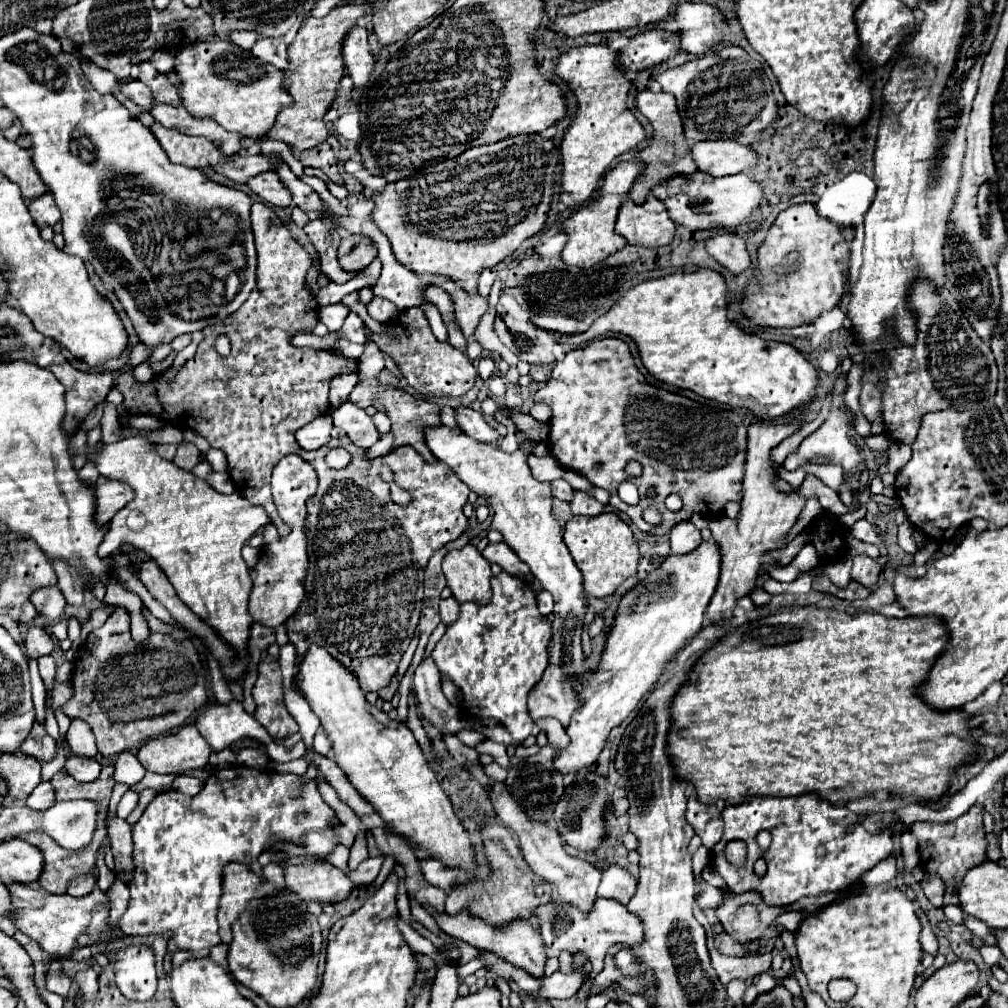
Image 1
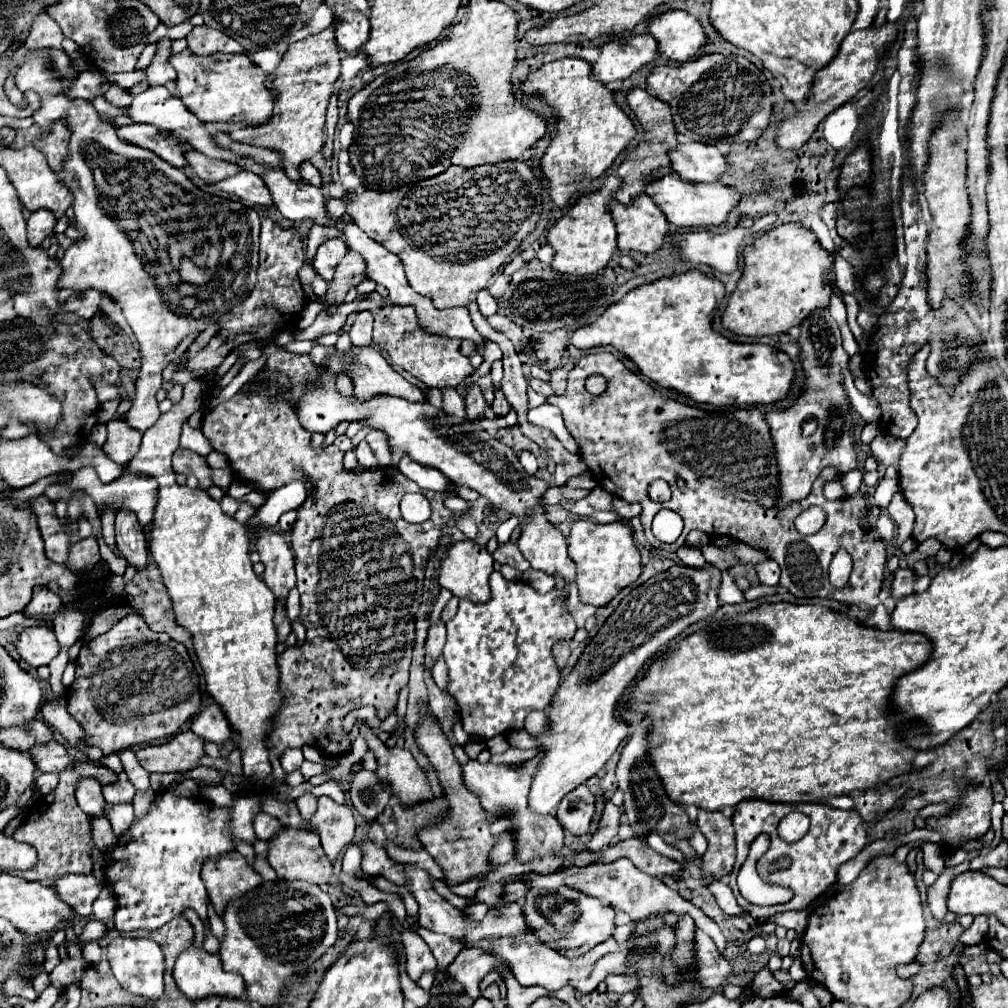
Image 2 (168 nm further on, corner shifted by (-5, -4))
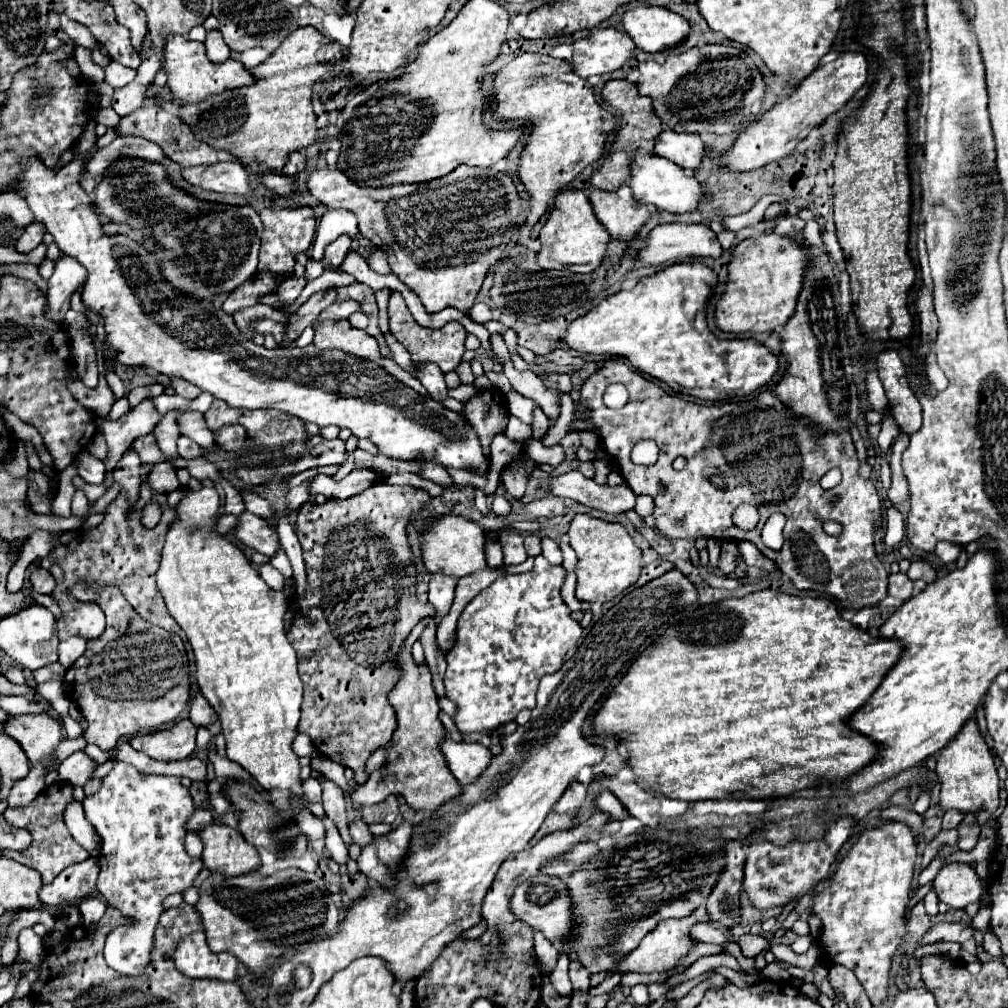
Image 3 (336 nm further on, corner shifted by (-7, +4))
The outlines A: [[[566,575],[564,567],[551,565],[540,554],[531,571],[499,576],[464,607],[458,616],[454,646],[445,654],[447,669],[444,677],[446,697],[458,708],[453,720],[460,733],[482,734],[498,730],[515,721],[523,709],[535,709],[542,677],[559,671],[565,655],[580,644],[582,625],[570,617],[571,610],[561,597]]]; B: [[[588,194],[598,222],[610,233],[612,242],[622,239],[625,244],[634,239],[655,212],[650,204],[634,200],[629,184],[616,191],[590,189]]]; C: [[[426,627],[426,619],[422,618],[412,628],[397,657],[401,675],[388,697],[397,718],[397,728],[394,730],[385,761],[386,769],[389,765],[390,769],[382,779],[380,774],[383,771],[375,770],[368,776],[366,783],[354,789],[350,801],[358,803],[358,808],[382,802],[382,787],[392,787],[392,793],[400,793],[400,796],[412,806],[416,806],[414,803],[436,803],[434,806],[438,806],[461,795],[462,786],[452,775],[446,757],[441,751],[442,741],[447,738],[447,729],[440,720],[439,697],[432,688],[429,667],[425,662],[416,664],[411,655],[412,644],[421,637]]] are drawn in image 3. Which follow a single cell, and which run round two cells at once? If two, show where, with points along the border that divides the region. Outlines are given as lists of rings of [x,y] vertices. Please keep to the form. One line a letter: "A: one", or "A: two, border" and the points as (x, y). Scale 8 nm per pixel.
A: one
B: one
C: one

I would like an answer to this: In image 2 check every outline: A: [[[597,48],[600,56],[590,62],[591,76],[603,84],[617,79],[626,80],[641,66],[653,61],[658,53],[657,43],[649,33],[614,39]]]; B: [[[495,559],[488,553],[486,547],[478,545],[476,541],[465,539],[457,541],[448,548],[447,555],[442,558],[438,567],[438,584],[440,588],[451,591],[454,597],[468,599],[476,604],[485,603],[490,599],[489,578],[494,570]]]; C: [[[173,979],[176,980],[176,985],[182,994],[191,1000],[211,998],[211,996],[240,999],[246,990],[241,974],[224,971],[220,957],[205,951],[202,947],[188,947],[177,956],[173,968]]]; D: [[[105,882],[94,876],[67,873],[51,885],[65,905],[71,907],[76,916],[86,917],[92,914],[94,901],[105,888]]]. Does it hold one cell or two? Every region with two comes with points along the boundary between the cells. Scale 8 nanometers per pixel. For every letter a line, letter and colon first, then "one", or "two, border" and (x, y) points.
A: one
B: one
C: one
D: one

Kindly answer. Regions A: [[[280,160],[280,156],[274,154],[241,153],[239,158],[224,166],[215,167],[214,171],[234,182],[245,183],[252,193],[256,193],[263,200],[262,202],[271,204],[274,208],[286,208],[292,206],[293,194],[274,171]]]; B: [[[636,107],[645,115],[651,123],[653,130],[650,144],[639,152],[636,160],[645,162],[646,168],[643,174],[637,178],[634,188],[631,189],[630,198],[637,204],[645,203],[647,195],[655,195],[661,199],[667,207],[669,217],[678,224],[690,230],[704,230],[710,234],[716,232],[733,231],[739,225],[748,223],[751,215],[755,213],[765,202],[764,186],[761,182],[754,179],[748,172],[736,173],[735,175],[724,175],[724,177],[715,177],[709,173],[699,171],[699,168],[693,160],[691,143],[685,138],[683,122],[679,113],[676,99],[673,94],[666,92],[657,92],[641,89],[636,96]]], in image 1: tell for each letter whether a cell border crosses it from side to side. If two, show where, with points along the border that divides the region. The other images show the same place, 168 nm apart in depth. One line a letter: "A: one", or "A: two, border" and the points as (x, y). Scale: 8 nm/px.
A: two, border (273, 170), (266, 170), (256, 174), (245, 183)
B: two, border (698, 171), (686, 175), (673, 175), (660, 182), (652, 193)

